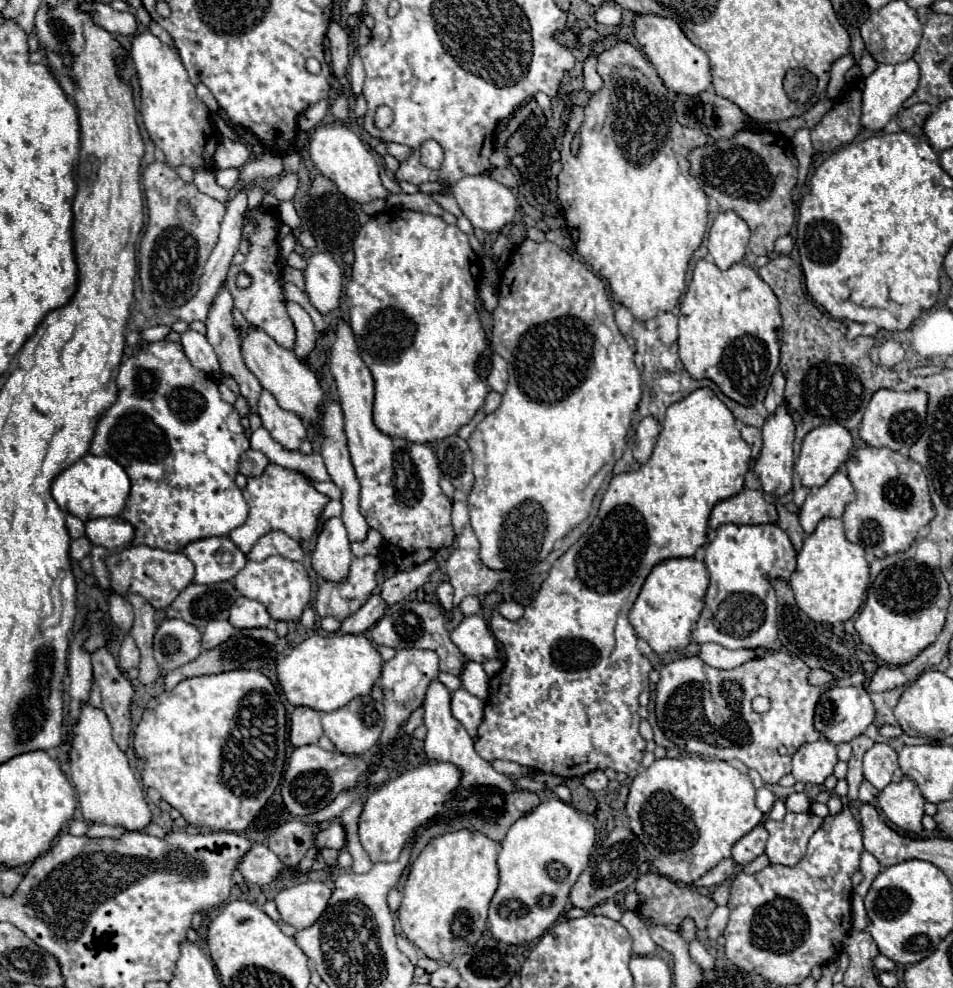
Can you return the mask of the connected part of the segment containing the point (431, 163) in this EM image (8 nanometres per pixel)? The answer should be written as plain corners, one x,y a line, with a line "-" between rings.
434,140
424,142
420,148
420,160
429,168
440,168
443,162
443,149

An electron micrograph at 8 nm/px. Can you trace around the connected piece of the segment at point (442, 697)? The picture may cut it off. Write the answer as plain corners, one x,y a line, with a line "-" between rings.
434,679
428,685
428,691
426,691
426,699
424,699
424,725
428,729
428,735
424,739
424,751
426,751
428,759
432,759
432,761
448,761
448,763
454,763
456,767
460,767
460,771
464,775
462,777
462,785
464,787
470,787
474,783
480,783
480,785
498,787
504,793
512,793
516,789
514,781
508,775
496,773
492,769
492,765
488,761
484,761
476,753
472,737
466,733
466,729
460,725
460,721
456,721
452,717
452,711
450,711
450,691
438,679

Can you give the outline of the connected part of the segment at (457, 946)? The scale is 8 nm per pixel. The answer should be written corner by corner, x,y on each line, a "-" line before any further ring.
456,831
432,839
412,863
398,909
406,939
434,961
454,961
464,955
486,931
488,909
498,887
498,845
482,833

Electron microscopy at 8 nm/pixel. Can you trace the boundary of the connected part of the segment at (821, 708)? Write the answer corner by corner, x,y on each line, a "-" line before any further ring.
832,687
822,693
816,705
814,727
820,731
822,737
838,745
862,735
872,721
874,721
874,705
864,687

